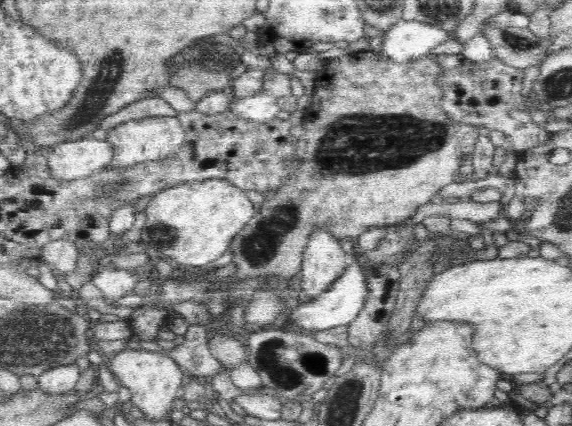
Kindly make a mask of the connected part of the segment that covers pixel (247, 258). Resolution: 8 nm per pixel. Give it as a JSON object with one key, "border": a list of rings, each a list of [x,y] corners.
{"border":[[[361,51],[361,52],[353,52],[349,55],[340,57],[340,58],[334,58],[325,61],[325,67],[318,72],[318,79],[316,88],[314,90],[314,94],[312,95],[312,104],[309,106],[307,113],[304,116],[304,122],[302,123],[305,127],[306,132],[298,138],[298,146],[296,146],[296,152],[294,152],[294,156],[292,156],[292,160],[290,160],[290,166],[288,169],[290,169],[290,174],[288,174],[288,178],[284,178],[284,184],[282,186],[278,186],[276,190],[268,190],[266,191],[264,195],[264,202],[261,204],[259,212],[255,212],[254,216],[250,218],[250,222],[242,228],[243,230],[238,234],[238,237],[235,237],[232,242],[230,242],[230,246],[228,248],[229,251],[233,252],[233,259],[231,261],[232,264],[234,264],[235,269],[233,270],[233,273],[231,274],[229,278],[230,284],[238,282],[239,280],[246,280],[246,278],[254,278],[255,276],[283,276],[286,278],[286,286],[287,281],[292,276],[296,276],[298,272],[301,270],[301,262],[303,260],[303,252],[306,248],[306,243],[308,243],[308,240],[310,238],[310,234],[312,232],[318,232],[318,230],[323,230],[323,232],[330,232],[337,240],[351,240],[356,241],[357,238],[363,234],[365,231],[368,231],[369,229],[372,229],[374,227],[386,227],[388,225],[394,225],[397,222],[404,221],[405,219],[408,219],[410,216],[413,216],[422,206],[422,204],[426,204],[427,202],[430,202],[438,192],[440,192],[441,188],[444,188],[446,184],[452,184],[452,182],[455,182],[454,180],[457,177],[457,172],[460,170],[460,167],[463,164],[463,157],[466,154],[469,154],[470,152],[473,152],[475,146],[476,146],[476,140],[478,140],[478,129],[476,126],[470,126],[469,124],[464,124],[463,122],[454,122],[440,107],[442,104],[442,96],[444,96],[444,93],[442,93],[442,89],[438,87],[438,83],[436,83],[436,79],[441,75],[441,72],[444,70],[444,68],[436,61],[434,61],[434,55],[429,53],[428,55],[424,55],[422,57],[419,57],[418,59],[414,60],[414,62],[406,63],[406,64],[396,64],[393,60],[390,60],[388,56],[385,54],[382,54],[381,52],[375,52],[375,51]]]}

